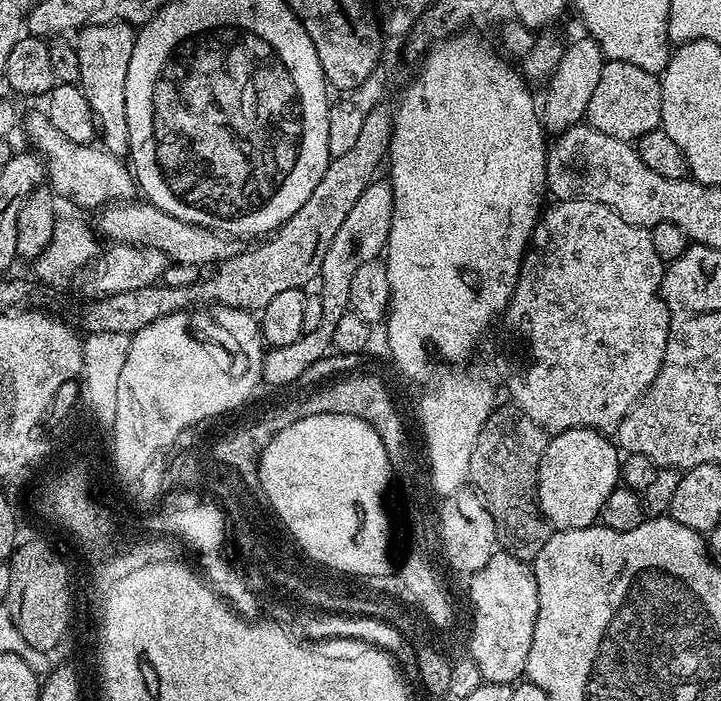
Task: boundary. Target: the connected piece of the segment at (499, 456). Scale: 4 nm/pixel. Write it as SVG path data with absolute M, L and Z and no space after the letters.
M500 406L493 410L490 418L486 418L482 430L478 430L474 450L470 453L470 472L467 483L483 498L486 510L490 510L490 518L494 518L497 545L514 558L531 562L535 560L538 550L542 550L542 546L548 541L550 535L550 525L544 519L538 498L538 470L550 436L542 426L538 426L538 422L526 418L521 408L507 407Z

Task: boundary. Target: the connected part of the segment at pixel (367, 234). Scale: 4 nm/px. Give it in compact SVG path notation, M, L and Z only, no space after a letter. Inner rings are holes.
M387 179L373 180L366 190L362 190L362 198L354 202L354 210L346 214L346 222L338 226L338 234L334 234L334 242L330 242L330 250L326 250L326 258L322 258L322 270L318 277L318 295L322 298L322 323L318 330L305 332L298 342L290 342L290 346L268 348L264 354L263 381L272 386L282 386L296 381L303 372L308 372L332 348L334 330L342 314L350 310L350 285L354 273L371 260L381 259L388 247L390 222L394 210L394 194L392 185Z

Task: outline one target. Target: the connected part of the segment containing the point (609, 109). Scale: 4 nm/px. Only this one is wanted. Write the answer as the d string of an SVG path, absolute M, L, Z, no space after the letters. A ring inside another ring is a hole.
M609 60L602 66L598 87L590 97L586 122L610 138L635 142L660 127L662 118L662 90L657 76L634 66L631 62Z

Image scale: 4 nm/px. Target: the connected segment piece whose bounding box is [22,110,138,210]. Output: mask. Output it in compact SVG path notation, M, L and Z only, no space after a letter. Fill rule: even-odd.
M47 111L30 113L28 121L25 124L23 121L22 128L28 131L28 140L33 144L31 147L44 161L47 183L61 201L69 200L80 208L99 210L117 202L131 201L135 197L132 195L137 195L136 177L131 167L121 157L110 154L104 147L95 143L70 142L66 134L50 126Z

